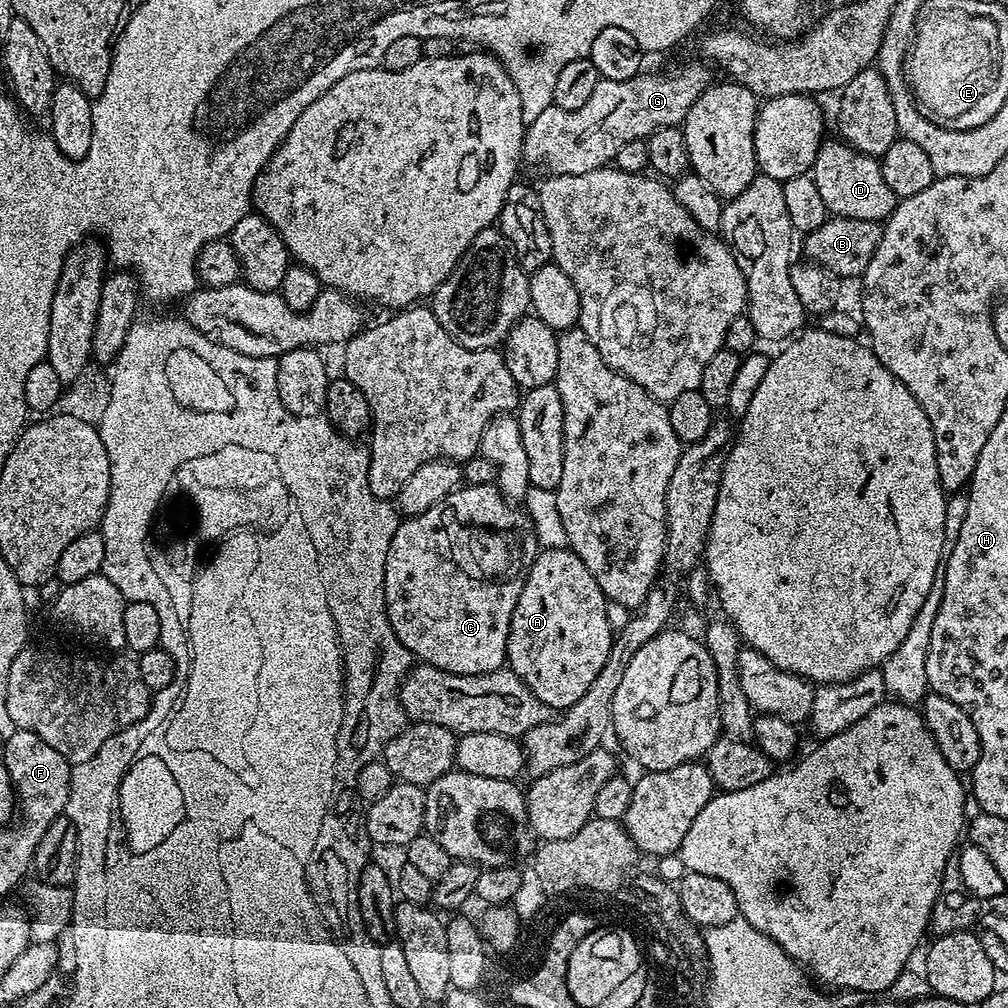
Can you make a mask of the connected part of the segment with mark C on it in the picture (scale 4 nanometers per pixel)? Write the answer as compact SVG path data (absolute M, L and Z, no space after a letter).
M495 483L486 485L461 486L448 496L443 496L430 510L422 510L422 514L401 519L396 527L394 538L390 538L390 550L386 550L386 574L384 575L384 601L386 614L398 642L402 642L405 653L413 652L417 661L434 666L450 674L473 676L486 674L505 667L508 659L508 635L510 622L514 614L514 606L518 606L518 594L522 594L522 586L528 577L528 568L536 560L538 541L532 530L532 520L527 512L521 510L513 501L501 494Z

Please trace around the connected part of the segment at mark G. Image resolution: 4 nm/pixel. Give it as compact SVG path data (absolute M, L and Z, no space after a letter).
M699 63L684 64L665 76L641 74L622 82L600 79L598 86L594 86L594 94L590 94L589 100L578 106L578 110L562 110L555 106L542 110L542 114L538 114L538 118L534 118L534 122L525 127L523 163L541 164L542 167L549 168L549 173L557 176L590 174L590 170L609 167L615 161L618 150L626 146L626 142L643 140L654 134L654 130L662 130L662 126L683 125L690 106L698 102L700 95L714 80L711 72L713 69L707 63Z

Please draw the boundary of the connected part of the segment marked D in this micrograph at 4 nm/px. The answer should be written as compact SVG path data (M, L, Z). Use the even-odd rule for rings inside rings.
M836 138L825 139L820 145L818 158L810 175L822 194L822 202L826 202L832 216L883 222L898 203L894 190L890 190L890 186L886 186L886 178L882 178L879 159L855 152Z

